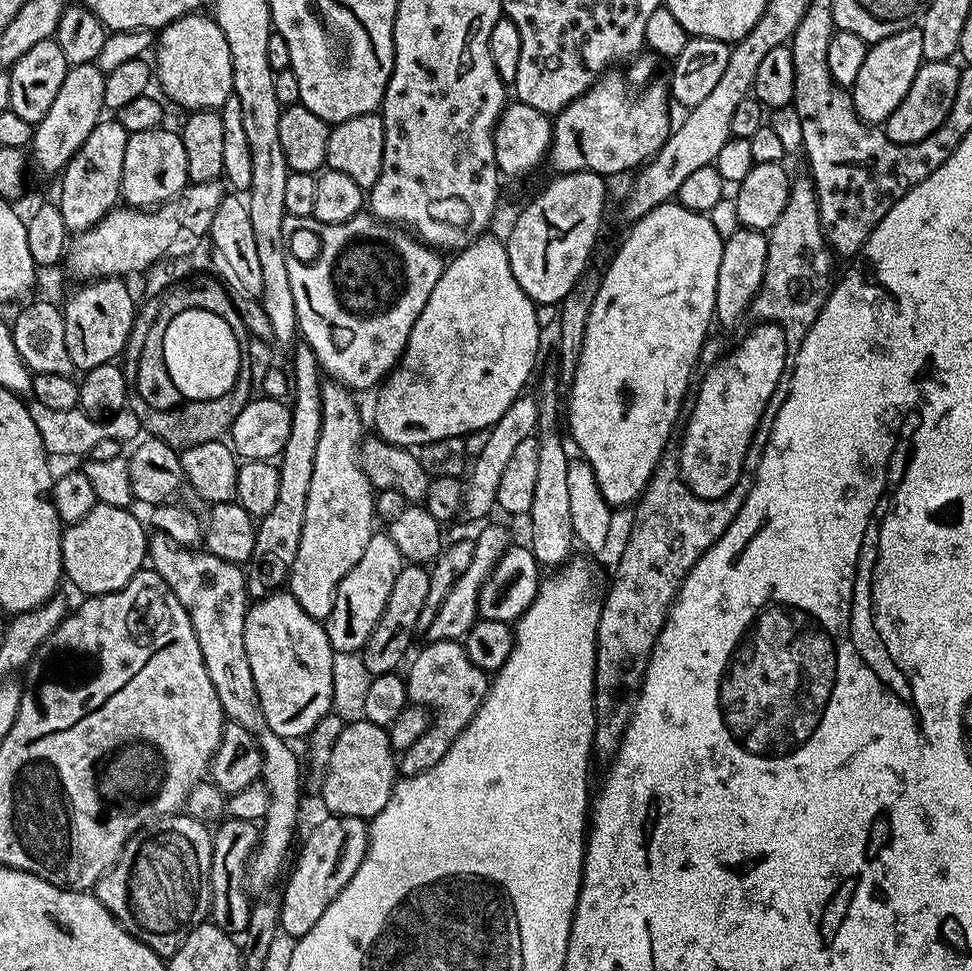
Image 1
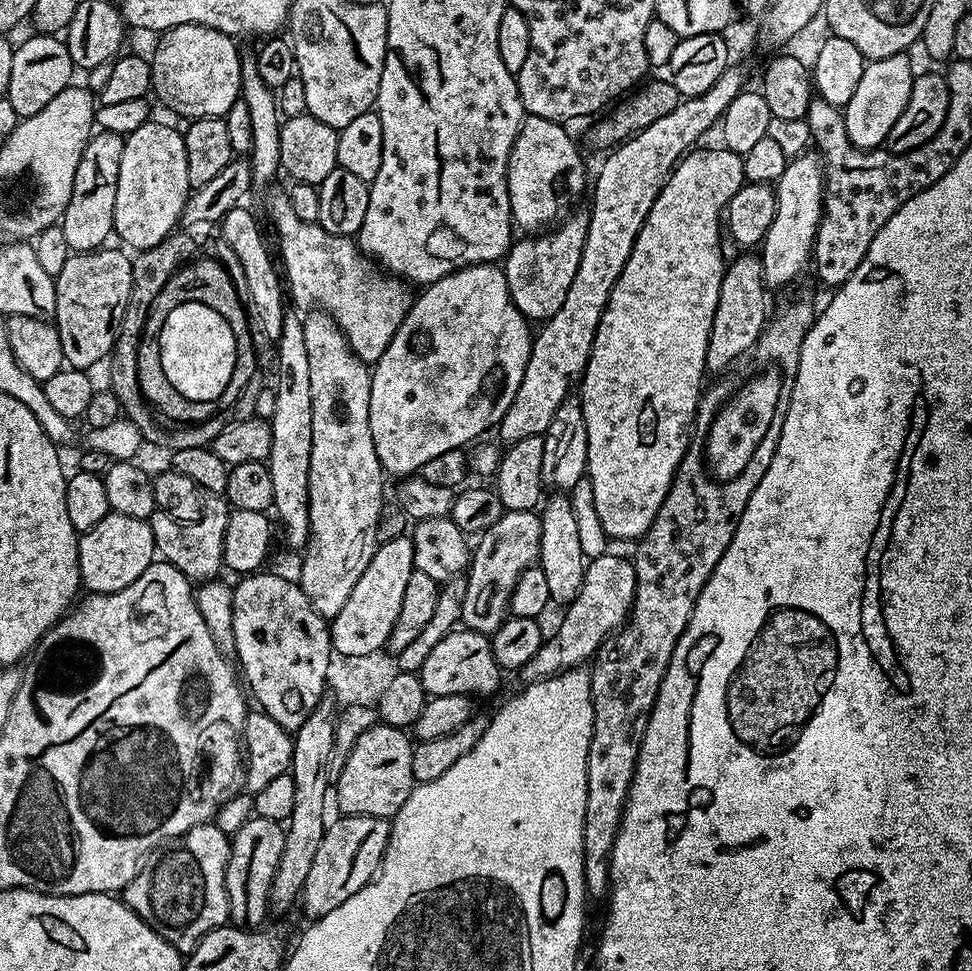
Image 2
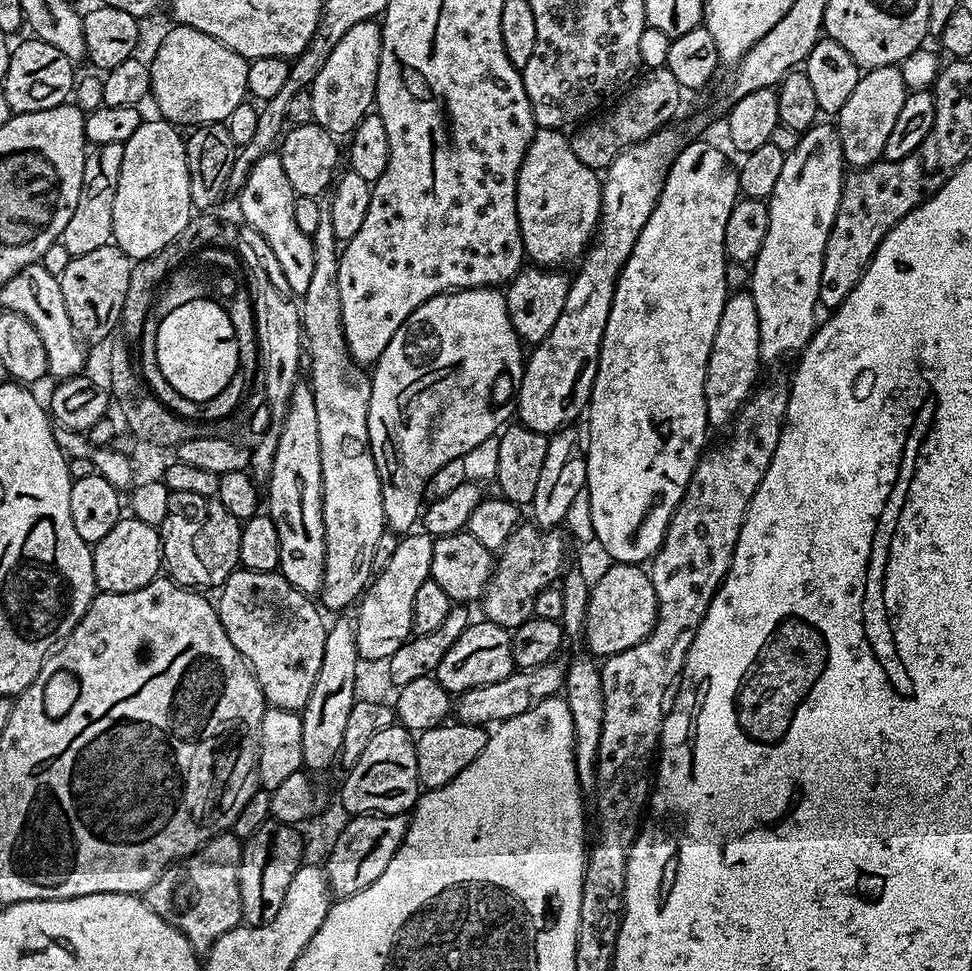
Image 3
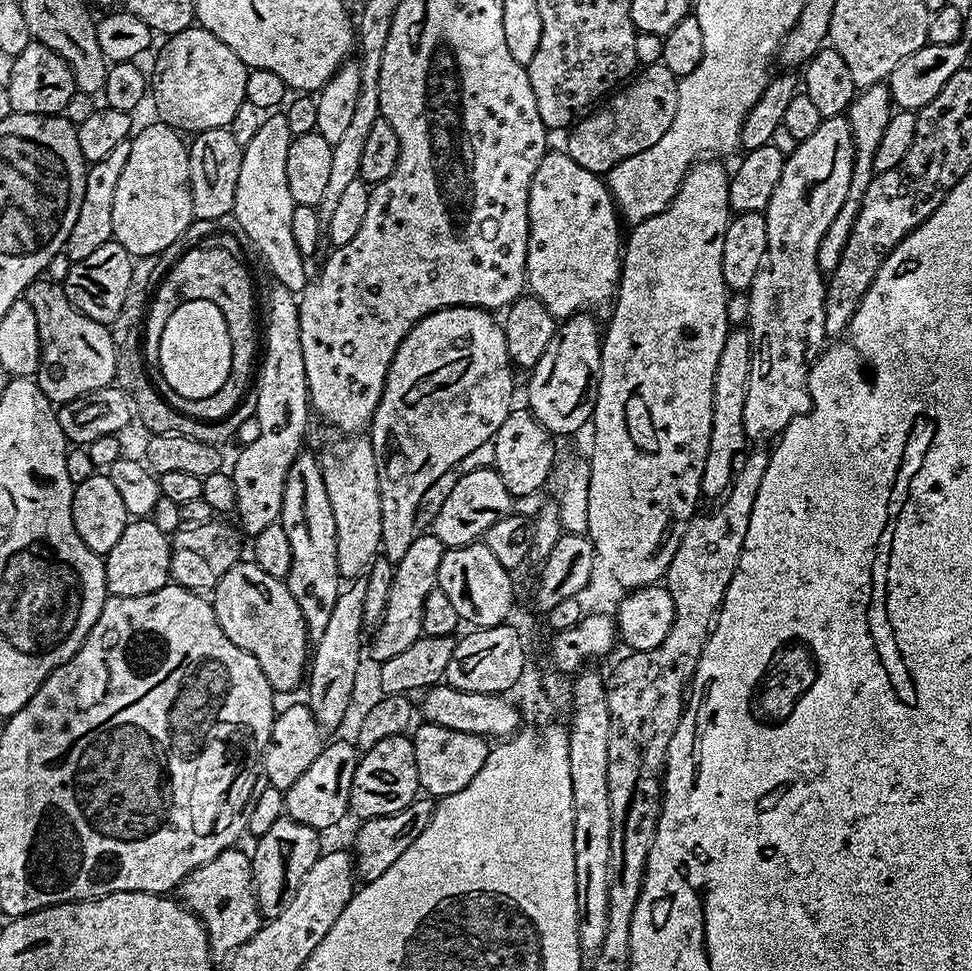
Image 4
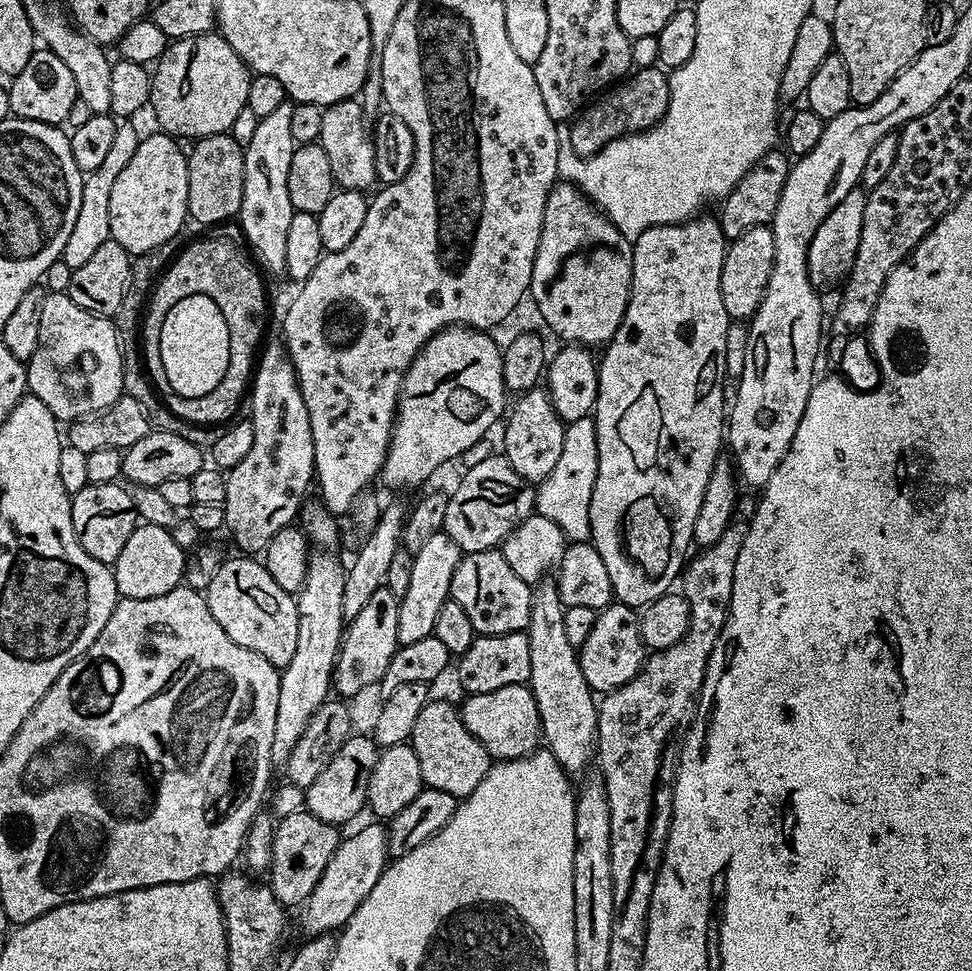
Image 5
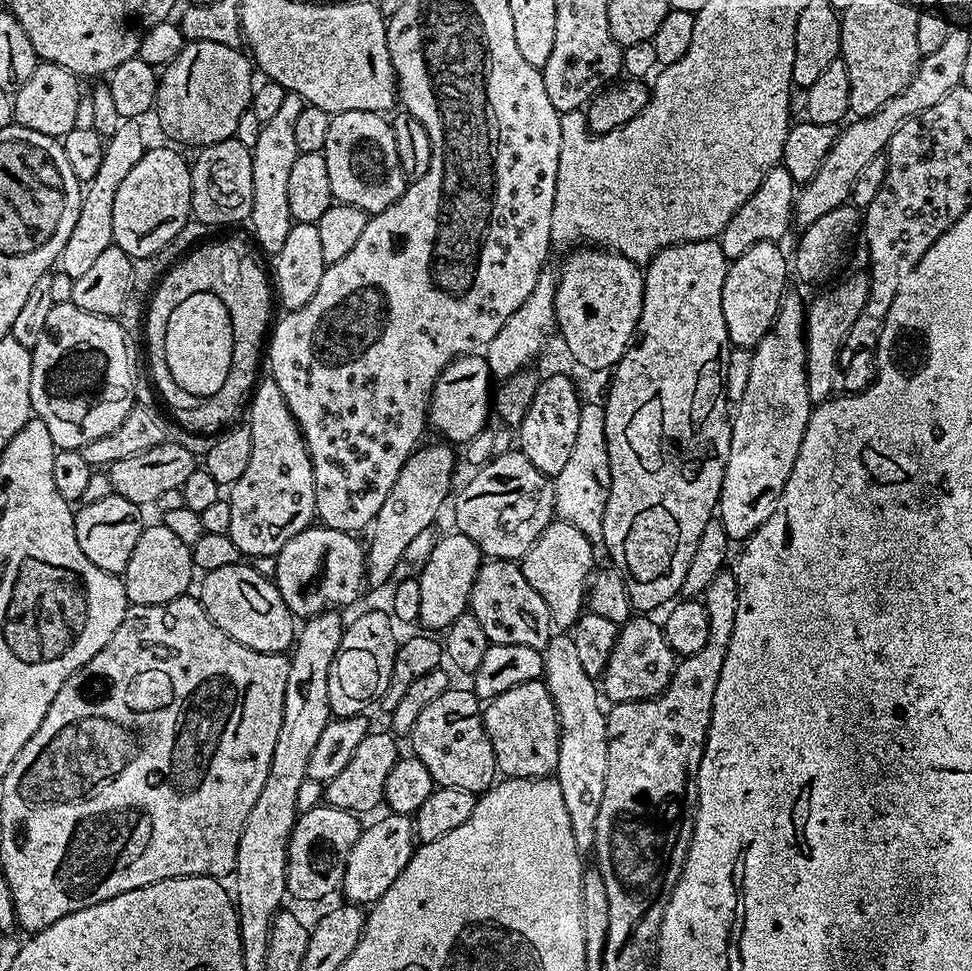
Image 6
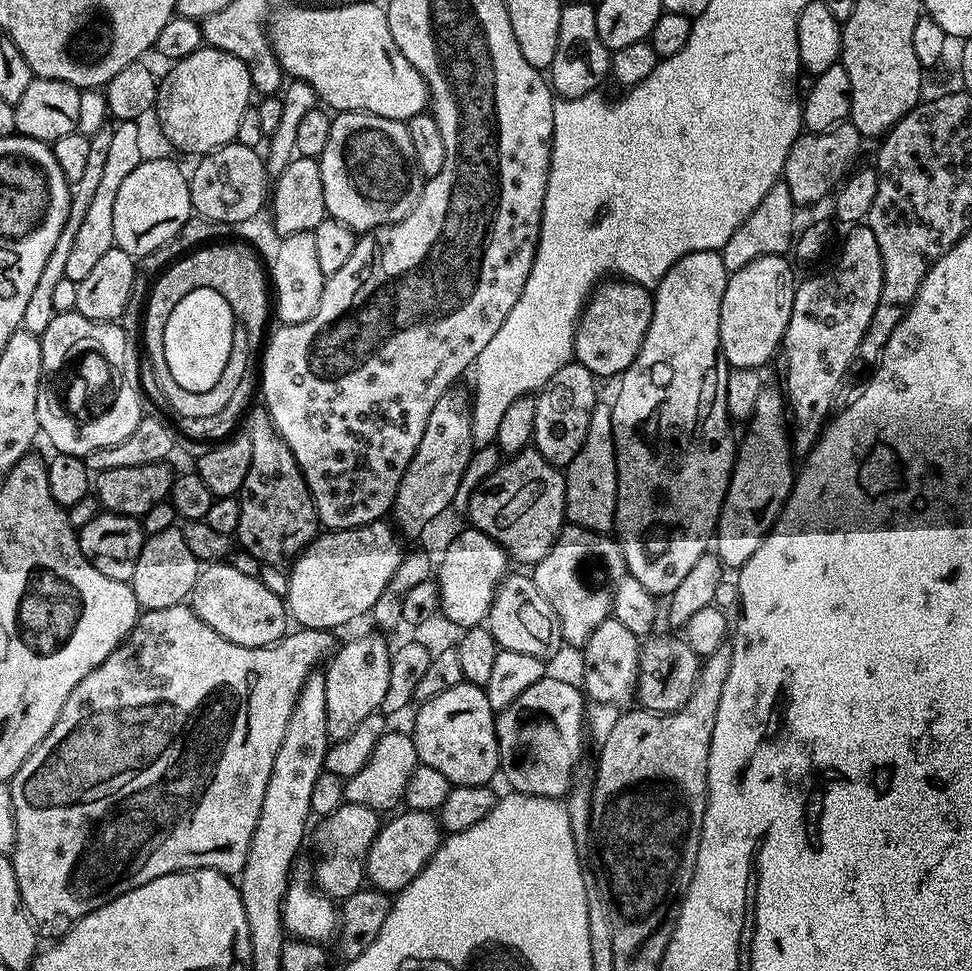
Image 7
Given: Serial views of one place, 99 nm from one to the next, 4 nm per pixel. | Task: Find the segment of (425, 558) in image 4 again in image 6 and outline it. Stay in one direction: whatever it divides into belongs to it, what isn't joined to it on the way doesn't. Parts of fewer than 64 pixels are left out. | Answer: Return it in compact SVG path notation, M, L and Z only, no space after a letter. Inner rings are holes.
M453 531L451 534L444 534L439 537L437 544L434 546L434 550L430 553L429 561L426 562L425 568L421 570L420 575L418 577L418 583L420 586L420 597L418 598L418 624L421 624L421 629L424 630L436 630L432 628L440 628L440 630L447 629L448 625L452 623L453 620L456 619L457 616L461 616L461 614L466 611L470 604L470 595L472 593L472 583L474 582L474 578L476 577L476 572L480 569L482 563L482 553L480 547L476 545L474 541L470 538L466 538L462 535L461 532Z

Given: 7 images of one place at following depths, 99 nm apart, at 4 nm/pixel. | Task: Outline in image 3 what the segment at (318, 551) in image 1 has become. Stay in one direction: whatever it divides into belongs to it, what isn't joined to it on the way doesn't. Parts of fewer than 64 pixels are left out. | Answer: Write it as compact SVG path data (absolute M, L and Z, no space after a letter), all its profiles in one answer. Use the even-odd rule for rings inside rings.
M327 210L312 236L312 249L314 274L310 274L310 286L306 286L302 294L300 331L306 349L306 364L312 367L310 383L314 406L318 409L318 446L322 446L322 522L326 530L326 558L324 584L320 587L318 600L325 609L351 609L374 575L374 546L378 546L378 538L386 531L382 486L368 437L372 381L367 371L354 366L348 353L336 277L340 252Z

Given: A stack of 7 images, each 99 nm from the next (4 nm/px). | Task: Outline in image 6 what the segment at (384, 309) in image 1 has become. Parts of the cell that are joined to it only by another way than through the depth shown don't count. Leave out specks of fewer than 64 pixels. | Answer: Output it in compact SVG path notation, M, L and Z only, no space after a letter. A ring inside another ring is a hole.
M288 94L282 106L278 107L278 112L261 123L258 142L251 148L254 190L250 225L252 224L252 236L256 239L255 247L260 252L261 250L269 254L280 252L286 242L286 234L290 234L294 223L288 201L290 166L294 166L298 155L294 146L294 121L298 119L298 114L305 106L301 96Z

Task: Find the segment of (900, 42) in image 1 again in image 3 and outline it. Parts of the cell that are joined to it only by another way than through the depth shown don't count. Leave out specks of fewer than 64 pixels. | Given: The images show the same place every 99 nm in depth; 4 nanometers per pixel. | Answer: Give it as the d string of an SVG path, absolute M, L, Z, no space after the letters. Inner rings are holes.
M899 67L869 68L861 75L858 86L854 86L854 94L846 98L846 106L842 106L838 113L838 131L844 151L844 163L849 169L868 168L883 157L886 138L890 138L890 130L894 130L894 122L909 91Z

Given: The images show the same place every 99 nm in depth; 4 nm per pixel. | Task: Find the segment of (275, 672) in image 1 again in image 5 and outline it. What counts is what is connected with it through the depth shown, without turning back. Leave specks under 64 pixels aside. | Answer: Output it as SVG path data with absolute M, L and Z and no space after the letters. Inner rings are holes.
M237 555L237 560L225 559L214 574L210 586L206 589L206 599L210 614L238 642L262 654L278 670L283 670L294 658L294 649L298 643L298 610L293 593L282 590L259 559L247 555Z

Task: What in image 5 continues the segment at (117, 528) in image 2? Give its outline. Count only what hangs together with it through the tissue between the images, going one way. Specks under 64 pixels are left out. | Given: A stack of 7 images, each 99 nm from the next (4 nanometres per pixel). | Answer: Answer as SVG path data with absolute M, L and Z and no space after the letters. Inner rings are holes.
M137 523L136 529L126 538L122 554L118 554L114 565L117 593L126 600L158 598L170 590L181 587L186 576L186 552L180 549L173 533L162 526Z

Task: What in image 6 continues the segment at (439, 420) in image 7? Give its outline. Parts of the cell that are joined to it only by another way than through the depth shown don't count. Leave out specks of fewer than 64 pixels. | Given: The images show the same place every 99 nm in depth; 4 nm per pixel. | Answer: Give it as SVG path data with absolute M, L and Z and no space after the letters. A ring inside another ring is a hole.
M439 443L432 444L429 448L419 447L409 456L394 486L390 486L386 502L382 502L382 510L378 510L376 519L372 521L370 525L372 537L366 540L364 557L367 587L380 588L384 583L388 584L391 581L394 566L398 565L406 546L413 541L419 531L433 526L438 506L442 505L449 495L448 483L452 480L452 467L456 464L456 456L447 443Z

